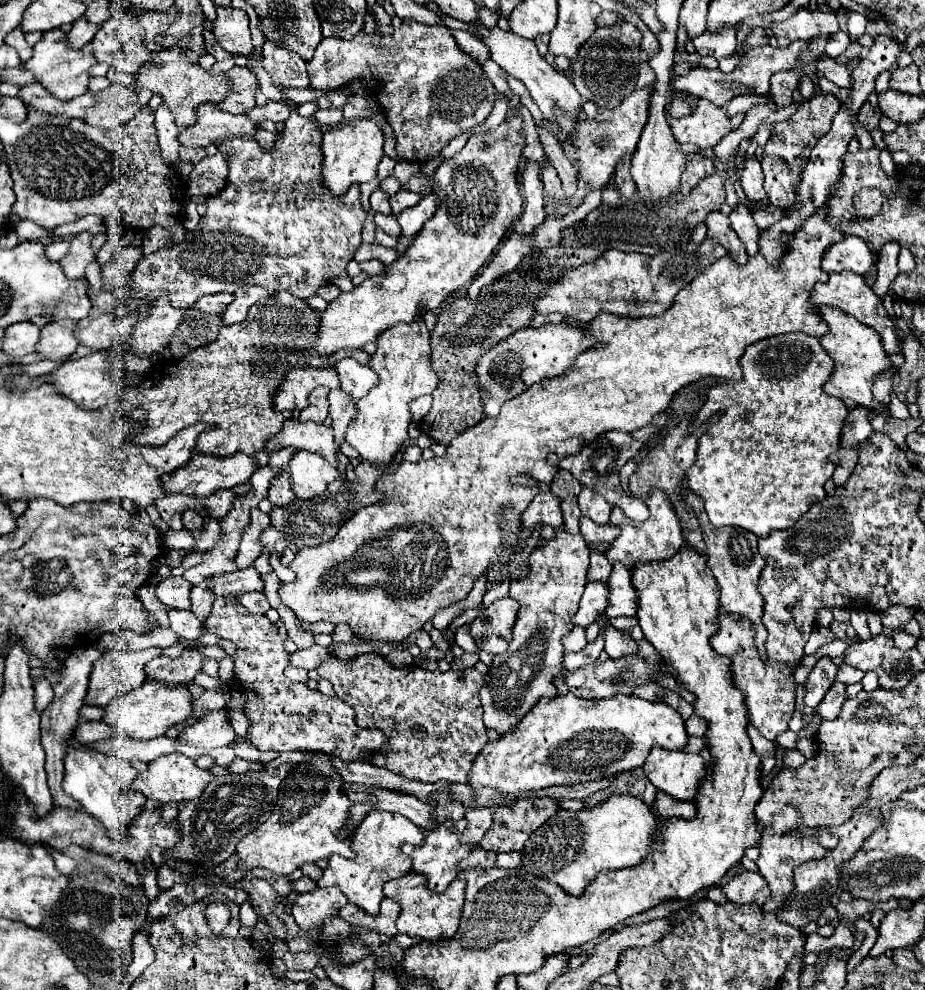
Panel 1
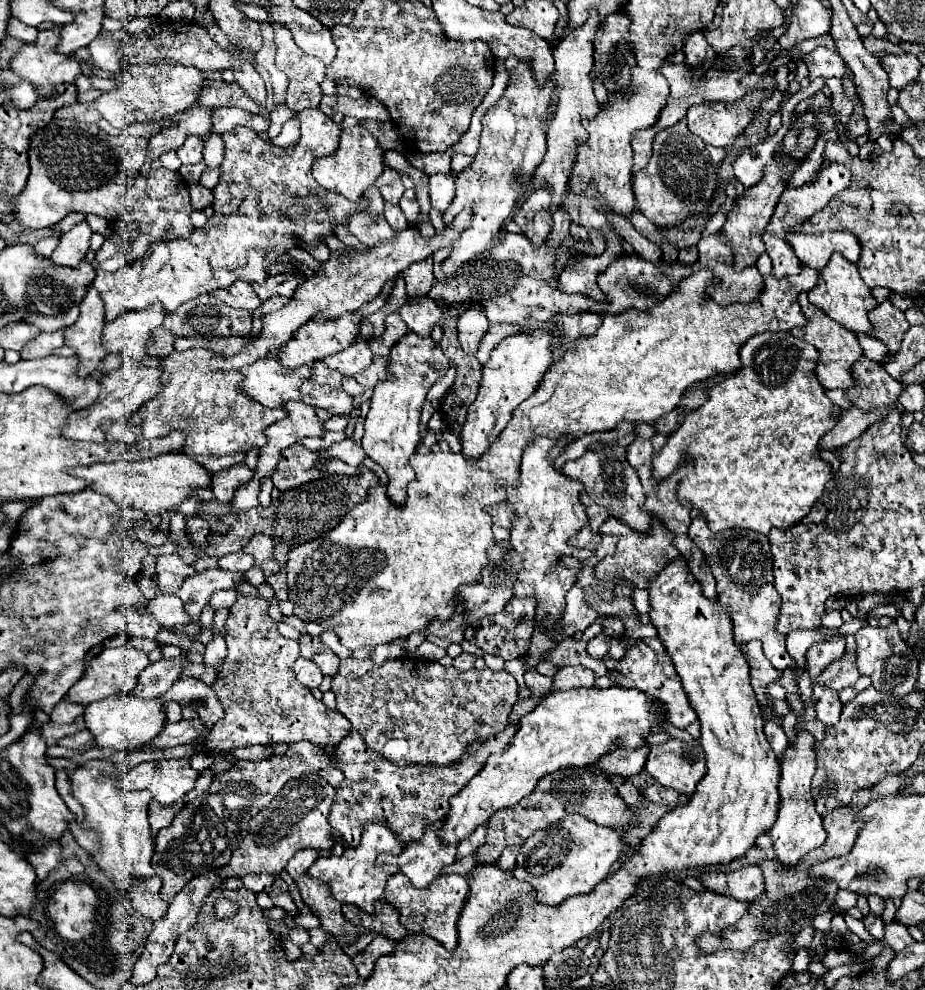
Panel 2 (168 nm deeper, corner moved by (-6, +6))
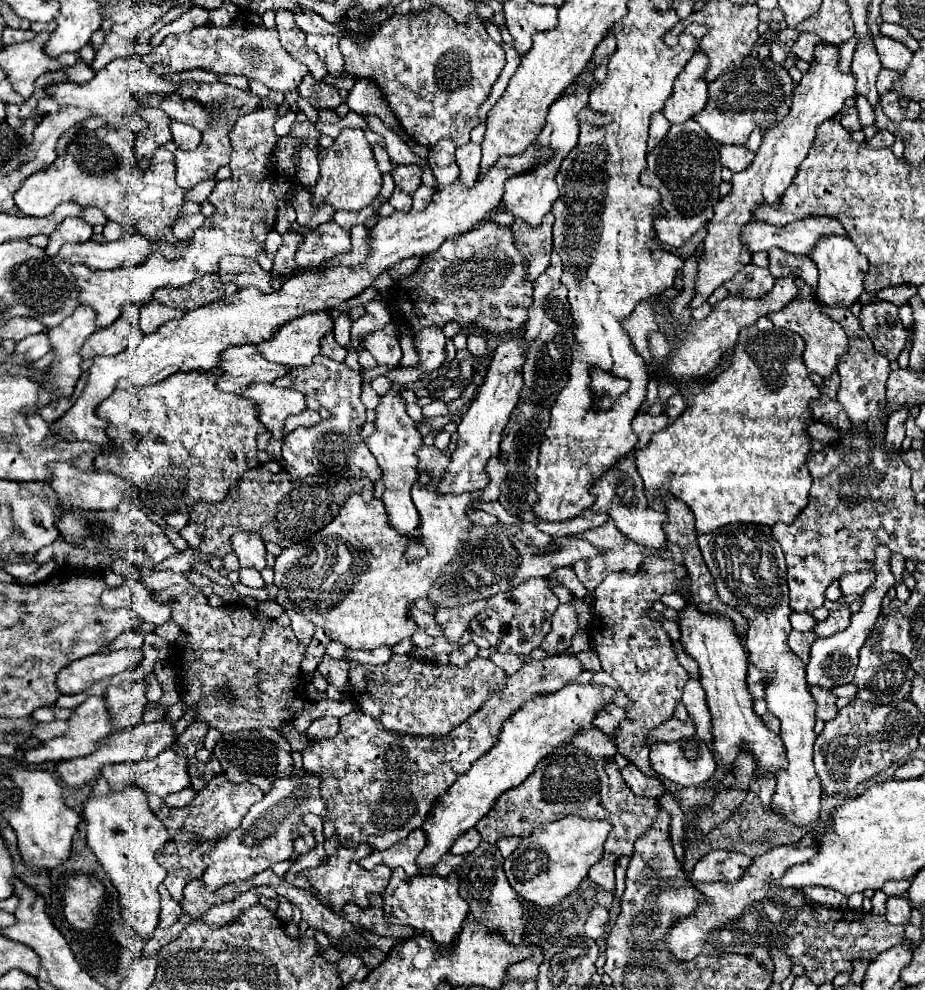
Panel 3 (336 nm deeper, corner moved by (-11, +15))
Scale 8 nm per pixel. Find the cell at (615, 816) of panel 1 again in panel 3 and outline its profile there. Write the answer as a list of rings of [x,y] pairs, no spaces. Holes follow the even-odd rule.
[[[565,816],[535,828],[535,832],[523,838],[517,850],[505,858],[503,868],[511,888],[537,908],[555,908],[565,896],[577,890],[589,868],[601,860],[609,830],[611,824],[607,820],[585,820],[579,816]]]

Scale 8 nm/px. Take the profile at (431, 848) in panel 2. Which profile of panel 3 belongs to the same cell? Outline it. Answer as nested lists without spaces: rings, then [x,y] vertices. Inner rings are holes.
[[[415,830],[405,840],[399,840],[399,844],[393,844],[391,848],[381,850],[381,852],[379,850],[371,852],[369,858],[365,856],[363,860],[359,860],[359,866],[367,868],[367,870],[373,870],[373,866],[377,866],[377,864],[385,864],[391,870],[401,866],[407,872],[407,876],[415,876],[415,874],[419,874],[415,856],[425,848],[425,844],[427,844],[425,832]]]

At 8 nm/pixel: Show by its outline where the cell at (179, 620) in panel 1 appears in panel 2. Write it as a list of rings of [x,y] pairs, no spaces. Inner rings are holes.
[[[158,593],[156,599],[148,601],[144,611],[154,615],[162,627],[178,627],[178,625],[188,625],[190,623],[190,617],[184,611],[182,599],[176,597],[176,595]]]

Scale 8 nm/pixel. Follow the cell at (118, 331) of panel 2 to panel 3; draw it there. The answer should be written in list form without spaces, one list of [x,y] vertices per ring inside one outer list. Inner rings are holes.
[[[127,306],[119,320],[111,326],[93,332],[83,344],[83,358],[95,358],[99,354],[115,356],[123,348],[131,346],[131,334],[141,334],[139,330],[139,306]]]

